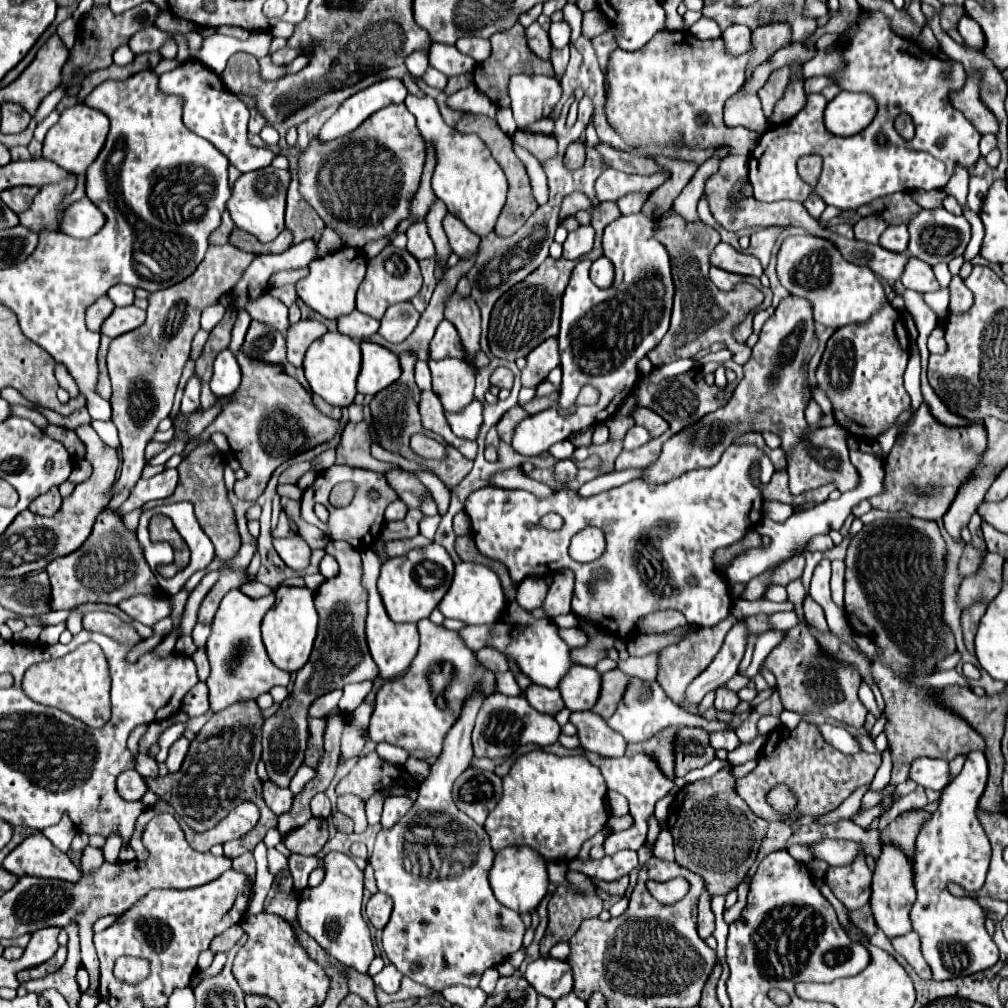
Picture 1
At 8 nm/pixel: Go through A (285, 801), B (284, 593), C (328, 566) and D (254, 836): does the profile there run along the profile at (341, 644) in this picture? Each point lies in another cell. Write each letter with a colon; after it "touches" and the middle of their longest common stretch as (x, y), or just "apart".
A: touches (277, 784)
B: touches (316, 631)
C: touches (338, 565)
D: touches (261, 739)

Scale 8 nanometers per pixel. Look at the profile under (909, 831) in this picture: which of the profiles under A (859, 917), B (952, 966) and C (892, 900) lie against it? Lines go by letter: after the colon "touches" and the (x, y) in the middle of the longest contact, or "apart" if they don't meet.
A: apart
B: touches (917, 836)
C: touches (900, 849)

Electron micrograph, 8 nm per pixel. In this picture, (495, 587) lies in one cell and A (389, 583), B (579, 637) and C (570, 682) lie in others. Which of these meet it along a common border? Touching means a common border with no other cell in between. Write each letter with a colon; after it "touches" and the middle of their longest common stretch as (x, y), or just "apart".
A: touches (448, 588)
B: apart
C: apart

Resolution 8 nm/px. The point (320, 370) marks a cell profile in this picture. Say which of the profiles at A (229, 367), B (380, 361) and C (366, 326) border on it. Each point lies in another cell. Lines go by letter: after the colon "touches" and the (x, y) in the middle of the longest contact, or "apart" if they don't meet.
A: apart
B: touches (360, 366)
C: touches (348, 336)

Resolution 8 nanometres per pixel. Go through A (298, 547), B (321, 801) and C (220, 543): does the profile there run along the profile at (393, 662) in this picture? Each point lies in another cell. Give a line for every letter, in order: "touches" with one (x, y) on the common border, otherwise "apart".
A: apart
B: apart
C: apart

